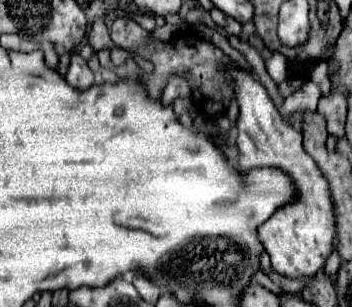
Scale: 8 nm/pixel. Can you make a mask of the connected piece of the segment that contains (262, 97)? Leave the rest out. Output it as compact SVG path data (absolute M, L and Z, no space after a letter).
M237 64L223 66L223 72L229 74L233 84L233 98L239 104L237 116L237 148L239 148L239 164L237 170L241 174L253 168L279 168L295 184L295 200L281 206L267 222L257 228L257 236L263 248L271 256L271 266L275 272L297 278L297 276L315 276L323 266L327 256L333 250L335 240L335 220L333 206L327 188L327 180L319 172L313 158L303 150L303 136L299 130L289 126L273 100L269 98L265 86L247 70Z

